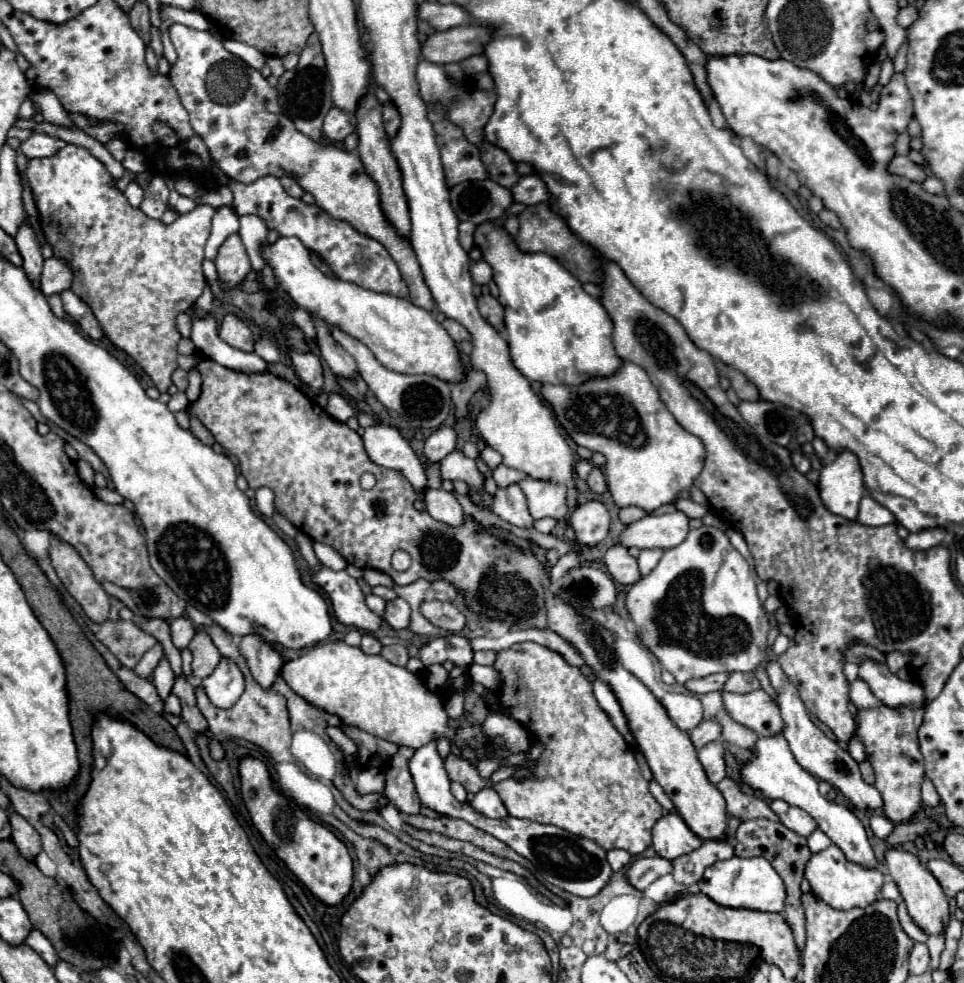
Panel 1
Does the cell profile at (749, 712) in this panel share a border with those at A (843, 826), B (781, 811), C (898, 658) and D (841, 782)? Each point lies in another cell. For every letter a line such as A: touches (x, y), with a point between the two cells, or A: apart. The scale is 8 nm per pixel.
A: touches (769, 734)
B: apart
C: apart
D: touches (781, 717)

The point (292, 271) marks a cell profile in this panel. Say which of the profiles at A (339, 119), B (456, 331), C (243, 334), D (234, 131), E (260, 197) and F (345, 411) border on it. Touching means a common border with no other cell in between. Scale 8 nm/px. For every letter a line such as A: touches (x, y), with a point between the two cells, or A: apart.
A: apart
B: touches (448, 333)
C: apart
D: touches (419, 306)
E: touches (370, 289)
F: apart

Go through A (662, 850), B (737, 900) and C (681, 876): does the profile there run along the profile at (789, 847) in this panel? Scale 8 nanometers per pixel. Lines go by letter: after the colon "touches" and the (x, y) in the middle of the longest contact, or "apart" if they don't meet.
A: apart
B: touches (773, 869)
C: touches (732, 847)

